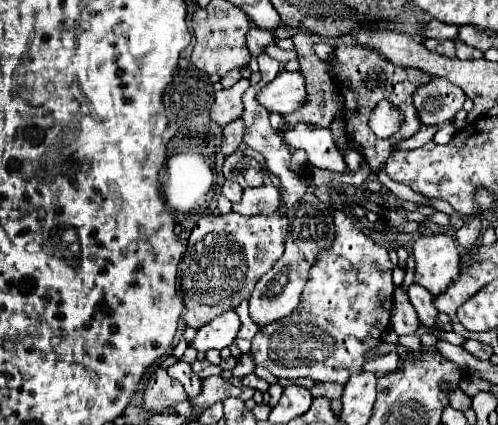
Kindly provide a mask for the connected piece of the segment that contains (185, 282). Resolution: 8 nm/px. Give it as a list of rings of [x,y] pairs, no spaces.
[[[234,212],[224,216],[212,216],[212,214],[202,216],[188,238],[188,248],[180,262],[180,292],[186,304],[184,322],[192,328],[200,328],[218,314],[232,310],[242,300],[248,300],[250,290],[254,290],[254,284],[282,256],[286,232],[288,232],[288,220],[282,218],[278,212],[268,216],[242,216]]]

